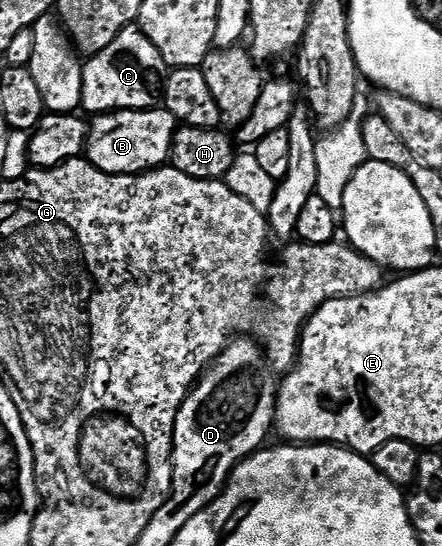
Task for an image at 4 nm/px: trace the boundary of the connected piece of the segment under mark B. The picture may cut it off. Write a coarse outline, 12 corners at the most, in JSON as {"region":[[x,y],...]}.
{"region":[[163,106],[101,112],[86,158],[115,176],[169,163],[178,122]]}

